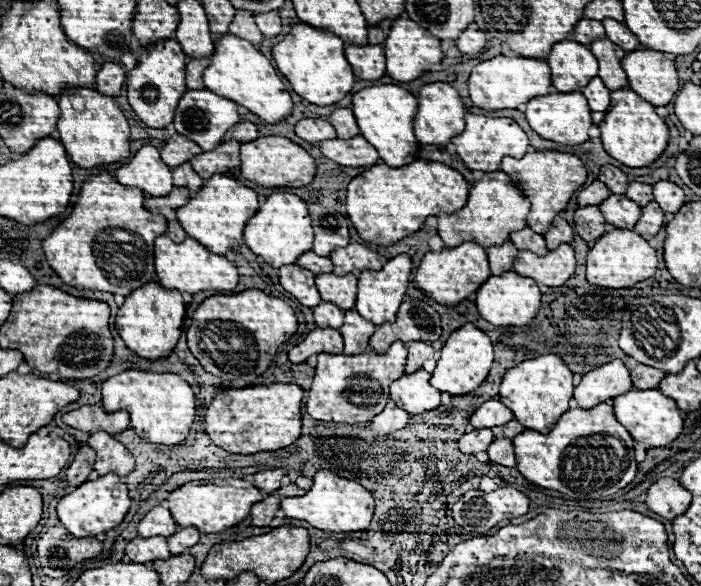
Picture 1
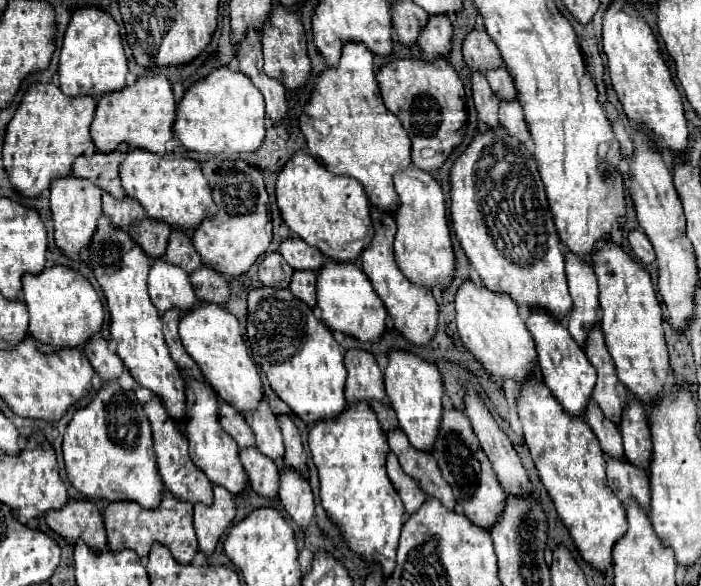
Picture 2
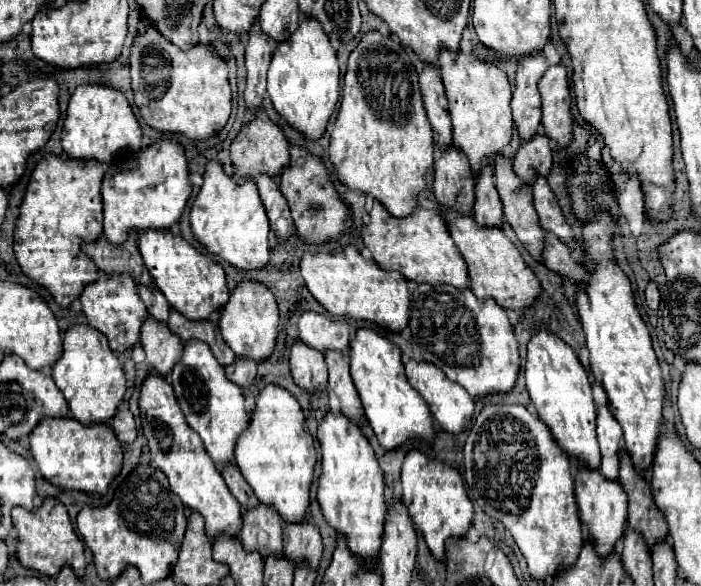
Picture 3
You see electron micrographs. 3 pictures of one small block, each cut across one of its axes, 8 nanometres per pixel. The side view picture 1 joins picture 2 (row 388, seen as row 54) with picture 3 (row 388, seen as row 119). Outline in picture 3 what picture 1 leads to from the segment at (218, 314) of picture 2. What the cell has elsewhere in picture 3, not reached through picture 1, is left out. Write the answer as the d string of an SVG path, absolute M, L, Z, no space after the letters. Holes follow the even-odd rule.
M266 384L258 392L250 422L236 440L234 460L260 502L274 506L284 520L298 522L306 516L316 450L314 438L306 430L304 412L288 390Z

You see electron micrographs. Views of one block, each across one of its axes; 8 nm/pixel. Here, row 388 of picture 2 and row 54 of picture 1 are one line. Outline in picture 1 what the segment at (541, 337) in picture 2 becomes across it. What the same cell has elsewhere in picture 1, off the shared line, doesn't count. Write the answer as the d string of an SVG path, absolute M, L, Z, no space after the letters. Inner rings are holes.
M572 40L558 42L546 62L552 68L552 86L558 92L582 90L590 78L598 76L594 54L584 44Z

